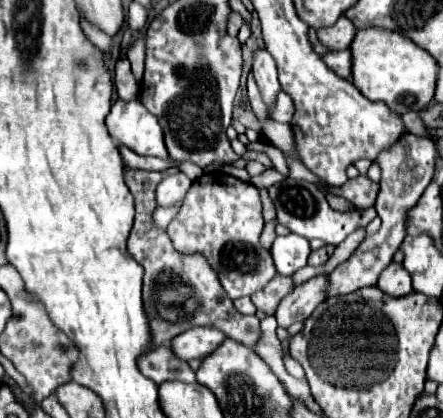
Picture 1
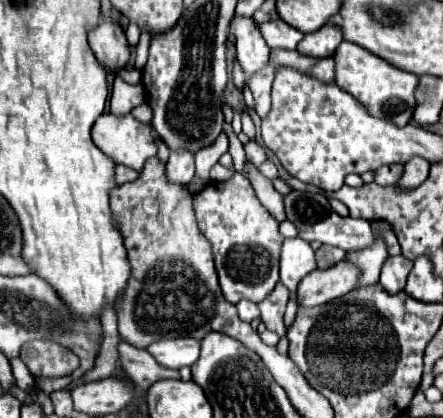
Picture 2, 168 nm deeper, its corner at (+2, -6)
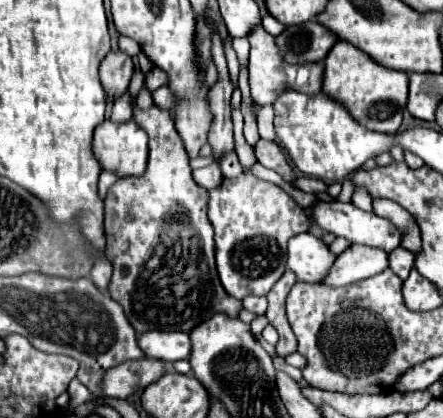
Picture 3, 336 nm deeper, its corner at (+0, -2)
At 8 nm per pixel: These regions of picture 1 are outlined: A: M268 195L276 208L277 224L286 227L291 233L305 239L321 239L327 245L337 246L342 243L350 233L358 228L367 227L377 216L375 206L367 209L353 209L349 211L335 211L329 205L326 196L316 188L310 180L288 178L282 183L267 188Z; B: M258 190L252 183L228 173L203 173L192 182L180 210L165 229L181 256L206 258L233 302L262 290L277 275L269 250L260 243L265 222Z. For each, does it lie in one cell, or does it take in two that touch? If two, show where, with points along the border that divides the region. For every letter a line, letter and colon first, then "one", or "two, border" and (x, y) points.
A: one
B: one

